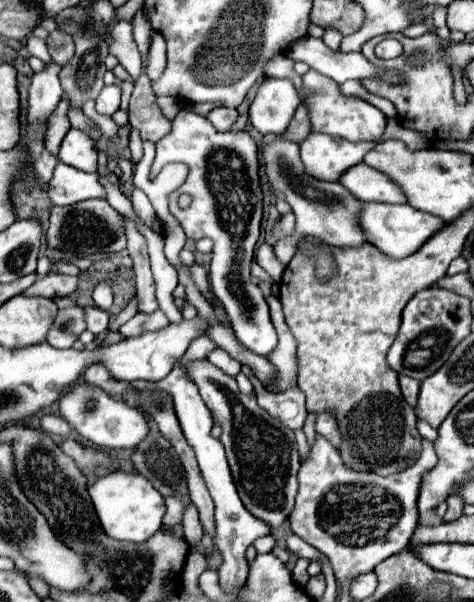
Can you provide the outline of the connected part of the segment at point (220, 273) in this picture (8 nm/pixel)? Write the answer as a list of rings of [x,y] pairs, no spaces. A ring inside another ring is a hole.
[[[180,110],[176,118],[172,120],[172,130],[166,134],[162,140],[156,142],[156,158],[150,170],[150,176],[158,176],[164,162],[184,162],[188,166],[188,178],[186,182],[170,194],[170,212],[172,216],[180,222],[180,226],[186,232],[189,239],[198,241],[202,238],[212,238],[214,240],[214,250],[212,250],[212,264],[210,264],[210,290],[216,296],[216,300],[222,304],[226,310],[232,328],[236,332],[236,338],[252,352],[266,356],[274,346],[276,346],[276,330],[270,322],[268,314],[268,304],[262,296],[262,290],[250,282],[250,264],[252,264],[252,252],[254,244],[260,236],[260,220],[262,220],[262,190],[258,182],[258,146],[256,140],[240,130],[240,132],[218,132],[214,130],[212,124],[208,124],[206,118],[192,114],[188,110]],[[180,194],[190,194],[192,204],[188,210],[178,208],[178,196]]]

